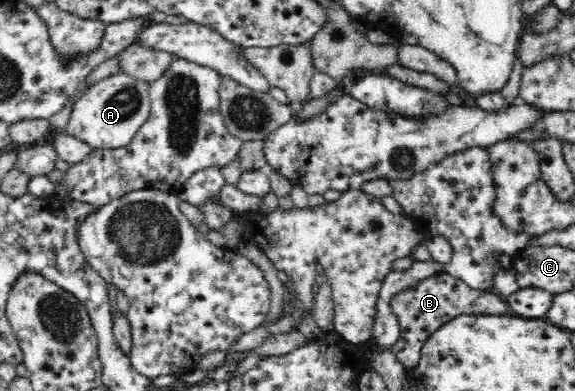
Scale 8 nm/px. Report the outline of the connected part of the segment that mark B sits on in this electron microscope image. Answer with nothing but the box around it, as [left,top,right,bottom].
[391,271,511,371]

